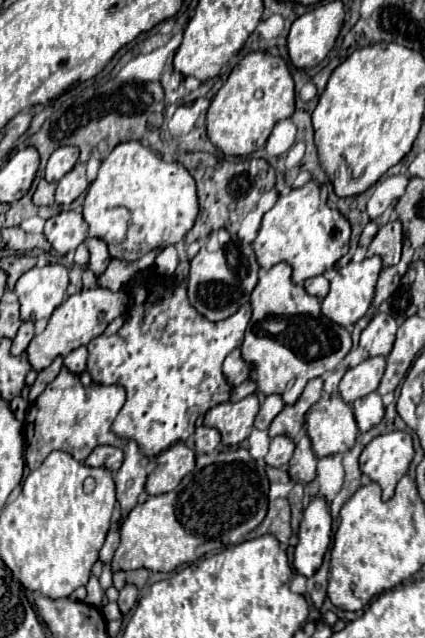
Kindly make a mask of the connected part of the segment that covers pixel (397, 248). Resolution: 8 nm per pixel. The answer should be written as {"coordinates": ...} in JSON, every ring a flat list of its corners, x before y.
{"coordinates":[[391,221,387,225,379,227,379,233,375,235,373,243,367,249,367,255,381,255,383,259,383,267,395,265,401,257,401,223,399,221]]}

